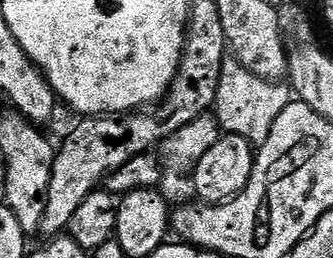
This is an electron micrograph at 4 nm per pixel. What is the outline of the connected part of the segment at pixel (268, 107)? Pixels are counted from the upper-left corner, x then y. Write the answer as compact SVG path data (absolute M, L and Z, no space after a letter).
M228 56L221 66L216 100L212 110L221 129L228 134L240 135L259 148L270 135L272 125L280 112L292 101L291 89L284 84L265 81L248 72L234 57Z

